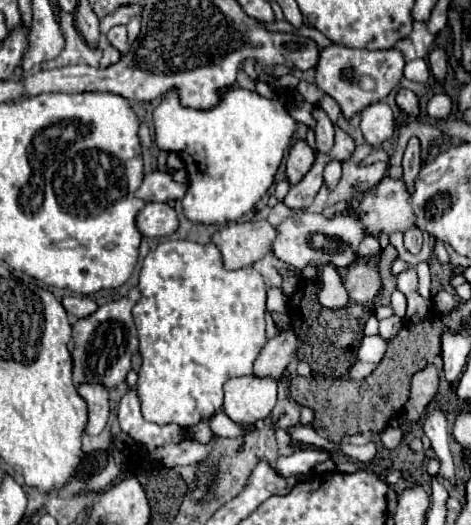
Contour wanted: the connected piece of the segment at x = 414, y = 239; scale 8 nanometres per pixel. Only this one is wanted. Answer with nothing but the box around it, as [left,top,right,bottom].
[405,227,423,255]

